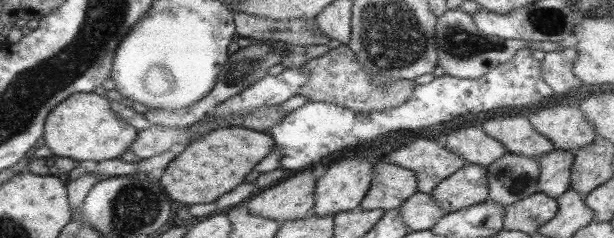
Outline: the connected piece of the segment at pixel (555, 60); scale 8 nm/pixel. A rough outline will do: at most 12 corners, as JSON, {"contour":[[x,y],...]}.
{"contour":[[556,48],[540,60],[541,78],[553,93],[583,84],[573,74],[577,50]]}

